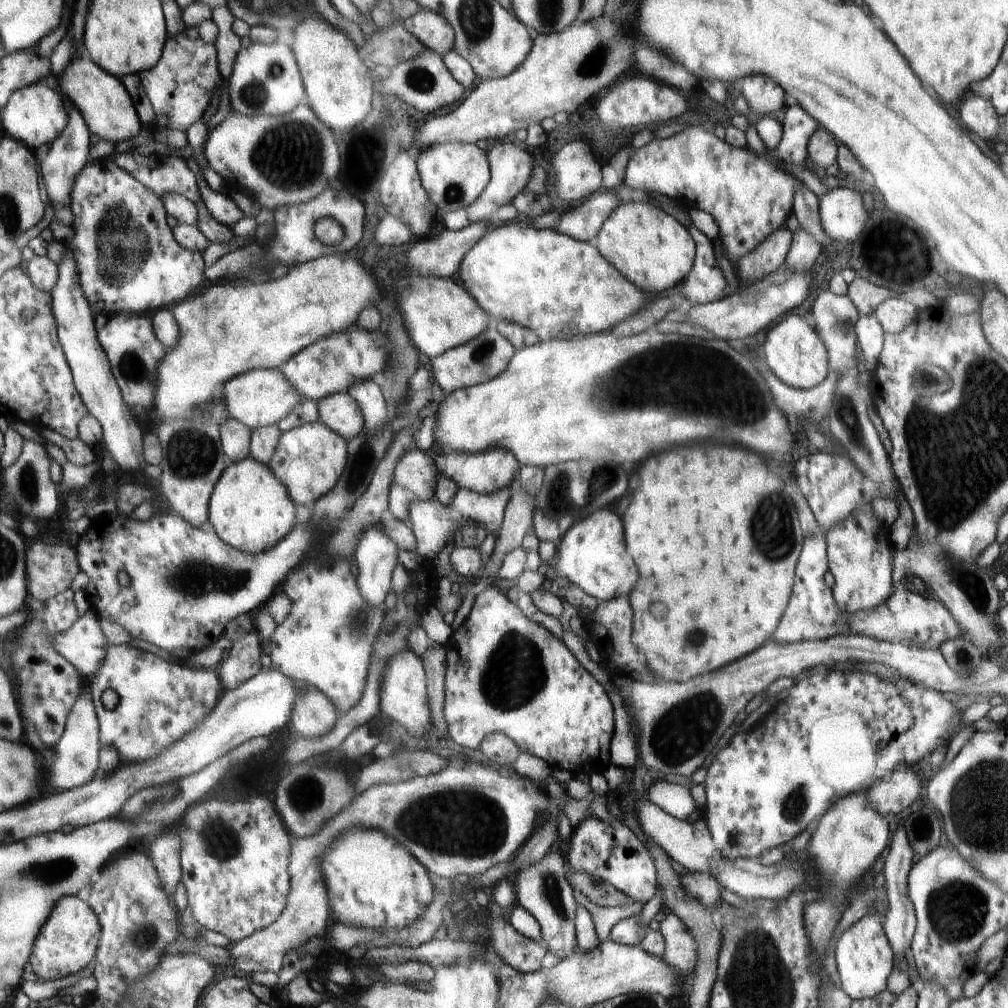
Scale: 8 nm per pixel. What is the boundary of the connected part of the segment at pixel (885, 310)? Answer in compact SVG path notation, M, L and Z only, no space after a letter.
M896 296L884 299L873 312L884 334L902 332L917 314L918 308Z

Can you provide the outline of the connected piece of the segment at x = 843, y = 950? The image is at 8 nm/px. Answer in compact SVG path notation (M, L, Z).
M877 912L868 915L864 915L848 930L845 930L839 936L835 948L835 961L841 989L852 1000L874 998L876 995L886 991L888 976L894 970L896 962L891 943L884 932L883 918Z

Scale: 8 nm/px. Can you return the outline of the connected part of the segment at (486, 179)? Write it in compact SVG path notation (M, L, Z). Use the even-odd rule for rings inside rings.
M453 141L422 151L418 150L415 161L423 187L440 216L448 211L470 206L483 194L487 184L491 182L490 170L488 170L489 160L486 160L486 154L476 146L476 143Z

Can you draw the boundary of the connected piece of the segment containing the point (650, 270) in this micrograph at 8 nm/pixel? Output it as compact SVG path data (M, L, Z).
M630 201L618 205L604 221L596 240L597 248L610 264L615 265L638 288L658 296L662 296L662 290L674 289L680 280L684 280L686 274L690 274L695 262L694 240L688 234L688 230L676 218L668 216L665 211L662 212L660 208L650 206L650 202Z

